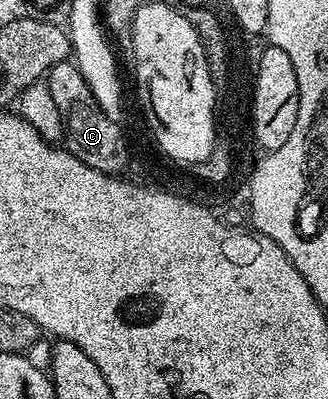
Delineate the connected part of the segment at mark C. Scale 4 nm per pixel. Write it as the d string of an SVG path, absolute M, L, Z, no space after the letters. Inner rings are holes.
M72 58L59 62L50 68L47 74L47 82L51 89L51 98L59 109L61 118L61 133L63 146L83 165L91 165L91 169L99 169L105 175L117 175L124 169L129 161L129 147L125 144L126 132L121 123L111 121L99 101L95 99L83 73L80 72Z

